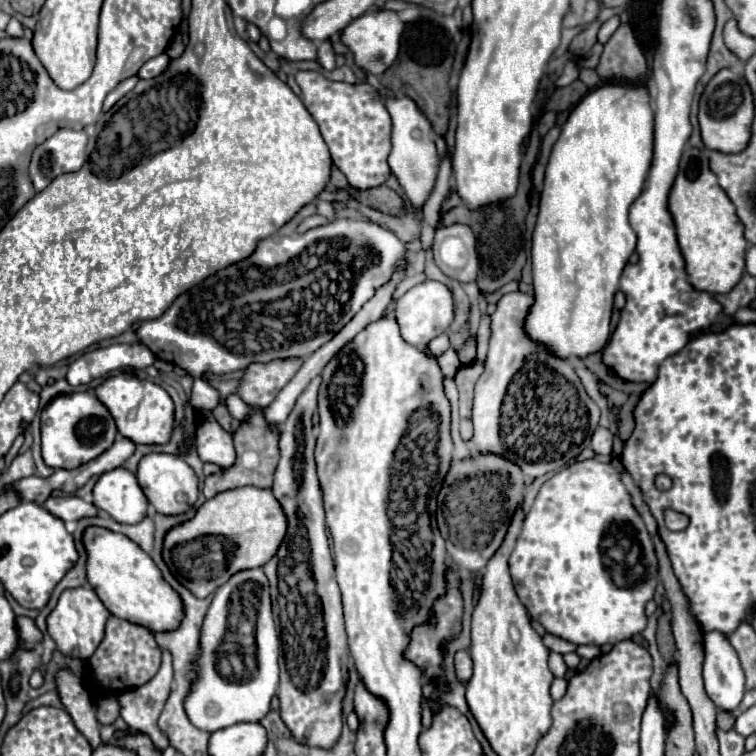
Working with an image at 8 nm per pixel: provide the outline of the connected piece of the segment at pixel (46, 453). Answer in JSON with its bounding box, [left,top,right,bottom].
[40,392,116,468]

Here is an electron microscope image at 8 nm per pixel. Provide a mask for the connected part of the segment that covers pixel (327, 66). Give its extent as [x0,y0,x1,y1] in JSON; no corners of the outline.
[318,40,334,70]

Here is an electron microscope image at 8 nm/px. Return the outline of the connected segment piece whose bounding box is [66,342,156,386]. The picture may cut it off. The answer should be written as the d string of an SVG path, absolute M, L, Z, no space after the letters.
M142 342L136 344L112 344L108 348L96 348L84 352L68 366L66 380L72 386L88 384L94 378L104 376L118 368L146 368L154 362L154 354Z

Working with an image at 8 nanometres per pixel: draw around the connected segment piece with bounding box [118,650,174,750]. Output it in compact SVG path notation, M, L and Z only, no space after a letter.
M164 650L162 654L162 666L158 674L146 682L140 688L124 692L120 700L120 716L124 722L138 732L144 732L152 738L152 744L156 750L164 750L168 746L166 736L156 726L156 720L170 696L172 686L172 654Z

